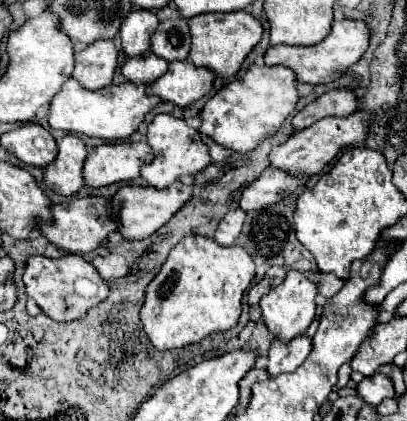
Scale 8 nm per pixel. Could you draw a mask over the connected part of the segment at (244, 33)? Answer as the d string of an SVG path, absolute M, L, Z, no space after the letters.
M244 10L228 12L228 14L222 14L222 12L200 14L188 20L188 26L190 26L190 36L192 36L192 48L190 48L188 60L194 66L208 68L216 76L222 76L222 78L232 78L240 70L244 58L260 42L262 32L264 32L262 24Z

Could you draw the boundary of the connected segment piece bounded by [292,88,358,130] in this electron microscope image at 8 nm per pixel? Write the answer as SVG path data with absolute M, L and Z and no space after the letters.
M338 88L330 90L322 96L318 96L314 102L310 102L306 108L302 108L294 118L292 118L292 128L294 130L304 130L312 126L314 122L328 118L328 116L350 116L356 110L358 102L352 90Z

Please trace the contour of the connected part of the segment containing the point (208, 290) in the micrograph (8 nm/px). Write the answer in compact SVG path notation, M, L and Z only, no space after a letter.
M186 236L172 248L158 276L146 288L140 320L150 342L158 350L184 348L204 340L212 332L236 326L242 312L242 294L254 278L254 262L240 246L220 246L204 236Z

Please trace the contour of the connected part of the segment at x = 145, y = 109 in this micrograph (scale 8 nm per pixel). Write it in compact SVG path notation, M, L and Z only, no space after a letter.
M70 78L60 92L52 98L48 108L48 124L58 130L66 130L70 134L86 134L92 138L104 138L104 140L124 140L128 138L138 124L144 120L144 116L162 102L156 96L146 96L146 86L124 82L120 86L106 86L96 92L82 88L74 78Z

